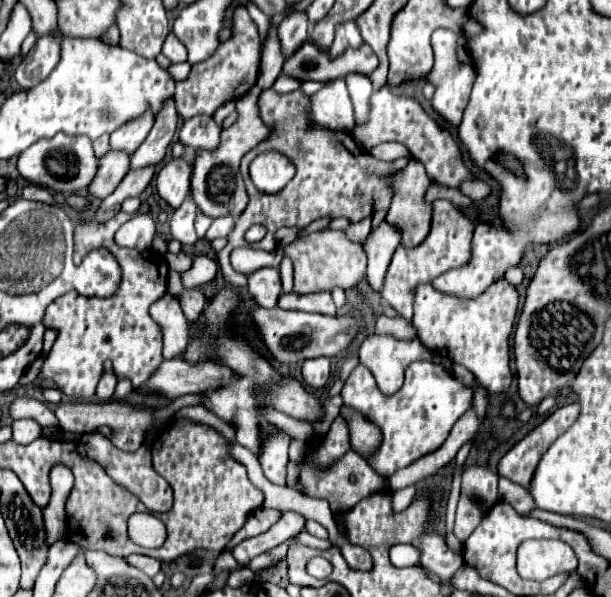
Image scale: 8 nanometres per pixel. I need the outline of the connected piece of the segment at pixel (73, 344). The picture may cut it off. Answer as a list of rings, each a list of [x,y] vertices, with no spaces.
[[[119,212],[107,224],[91,222],[75,226],[74,263],[81,263],[83,256],[91,250],[105,248],[117,258],[121,266],[121,284],[119,290],[109,298],[87,298],[72,290],[47,306],[43,324],[45,328],[53,328],[57,332],[57,338],[41,366],[37,382],[51,380],[67,396],[83,400],[93,398],[97,382],[103,374],[105,360],[113,360],[113,374],[117,376],[117,380],[129,378],[133,388],[139,388],[163,362],[163,332],[159,324],[151,320],[149,306],[155,300],[163,298],[163,294],[167,292],[169,268],[165,256],[155,250],[127,250],[119,248],[113,242],[119,226],[123,226],[131,218],[133,214]]]

